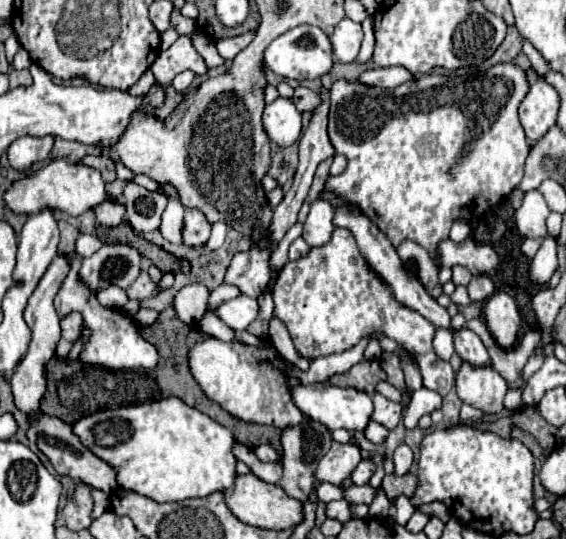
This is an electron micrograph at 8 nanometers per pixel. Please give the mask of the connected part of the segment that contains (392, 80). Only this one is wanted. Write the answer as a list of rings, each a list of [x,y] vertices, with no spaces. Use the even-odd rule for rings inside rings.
[[[388,66],[388,68],[374,68],[374,70],[366,70],[358,82],[368,84],[368,86],[380,86],[380,88],[396,88],[404,82],[410,82],[414,76],[410,74],[410,70],[402,68],[402,66]]]

